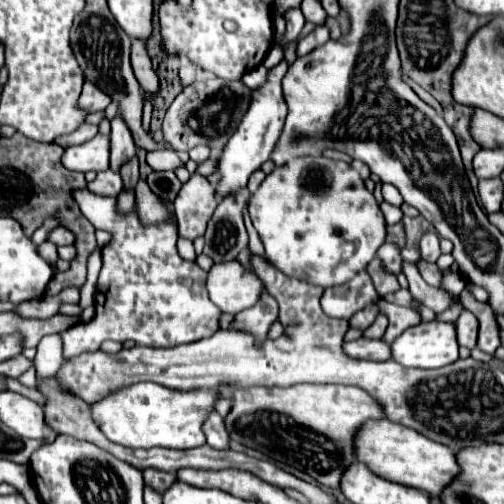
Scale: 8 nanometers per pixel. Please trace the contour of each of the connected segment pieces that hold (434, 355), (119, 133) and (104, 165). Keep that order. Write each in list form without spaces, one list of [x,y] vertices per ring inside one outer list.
[[[429,321],[405,329],[393,343],[393,361],[403,367],[439,369],[459,359],[455,323]]]
[[[117,115],[111,121],[111,171],[119,171],[123,163],[135,157],[135,153],[137,153],[137,147],[133,143],[131,131]]]
[[[97,133],[91,141],[65,149],[63,165],[81,173],[109,169],[109,135]]]

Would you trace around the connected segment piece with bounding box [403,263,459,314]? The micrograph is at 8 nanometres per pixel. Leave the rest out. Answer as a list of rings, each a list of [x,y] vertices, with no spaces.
[[[403,263],[403,273],[407,275],[409,291],[411,291],[413,299],[421,301],[423,305],[427,305],[429,309],[433,309],[435,313],[441,313],[441,311],[449,309],[451,305],[455,305],[459,301],[457,295],[451,295],[449,291],[443,291],[439,287],[427,285],[413,263]]]

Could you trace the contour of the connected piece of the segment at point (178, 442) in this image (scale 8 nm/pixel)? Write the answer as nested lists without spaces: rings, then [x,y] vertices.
[[[135,383],[135,387],[123,387],[117,395],[91,403],[91,417],[109,441],[123,447],[201,447],[205,445],[201,425],[215,405],[215,395],[217,389],[173,391],[155,383]]]

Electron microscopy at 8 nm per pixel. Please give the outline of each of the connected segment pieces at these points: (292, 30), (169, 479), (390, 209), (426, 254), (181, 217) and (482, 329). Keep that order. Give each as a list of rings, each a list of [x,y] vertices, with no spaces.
[[[299,7],[285,11],[283,17],[287,21],[287,33],[285,33],[285,45],[283,47],[287,47],[291,41],[295,41],[299,37],[299,33],[301,33],[301,29],[305,25],[305,17],[303,17],[303,13],[301,13]]]
[[[145,469],[143,477],[145,477],[145,483],[151,485],[153,489],[157,489],[159,493],[163,493],[165,489],[169,489],[171,483],[175,483],[175,479],[177,479],[175,473],[159,471],[159,469]]]
[[[387,201],[381,203],[381,211],[383,211],[385,219],[387,219],[387,225],[395,225],[395,223],[399,223],[401,217],[403,217],[401,209],[395,207],[395,205],[391,205],[391,203],[387,203]]]
[[[425,233],[421,239],[421,259],[435,263],[439,255],[441,255],[439,237],[435,233]]]
[[[193,173],[189,181],[183,183],[173,207],[179,221],[179,235],[193,241],[205,233],[207,221],[217,207],[215,187],[207,181],[207,177]]]
[[[467,289],[461,293],[461,301],[463,301],[463,307],[469,309],[479,319],[479,341],[477,341],[477,347],[481,351],[493,355],[497,351],[497,347],[501,345],[499,325],[497,325],[493,309],[487,303],[479,303],[477,299],[473,299]]]

